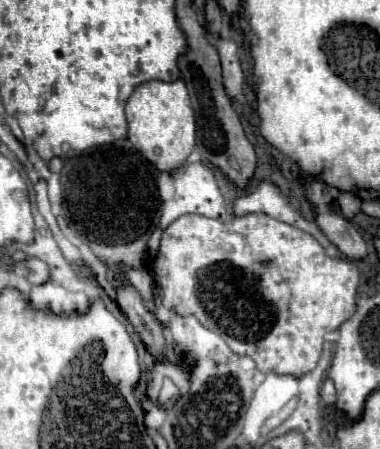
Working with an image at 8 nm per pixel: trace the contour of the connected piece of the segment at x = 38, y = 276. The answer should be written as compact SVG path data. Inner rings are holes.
M27 257L23 265L27 267L27 279L31 285L43 285L49 281L49 267L41 259Z

